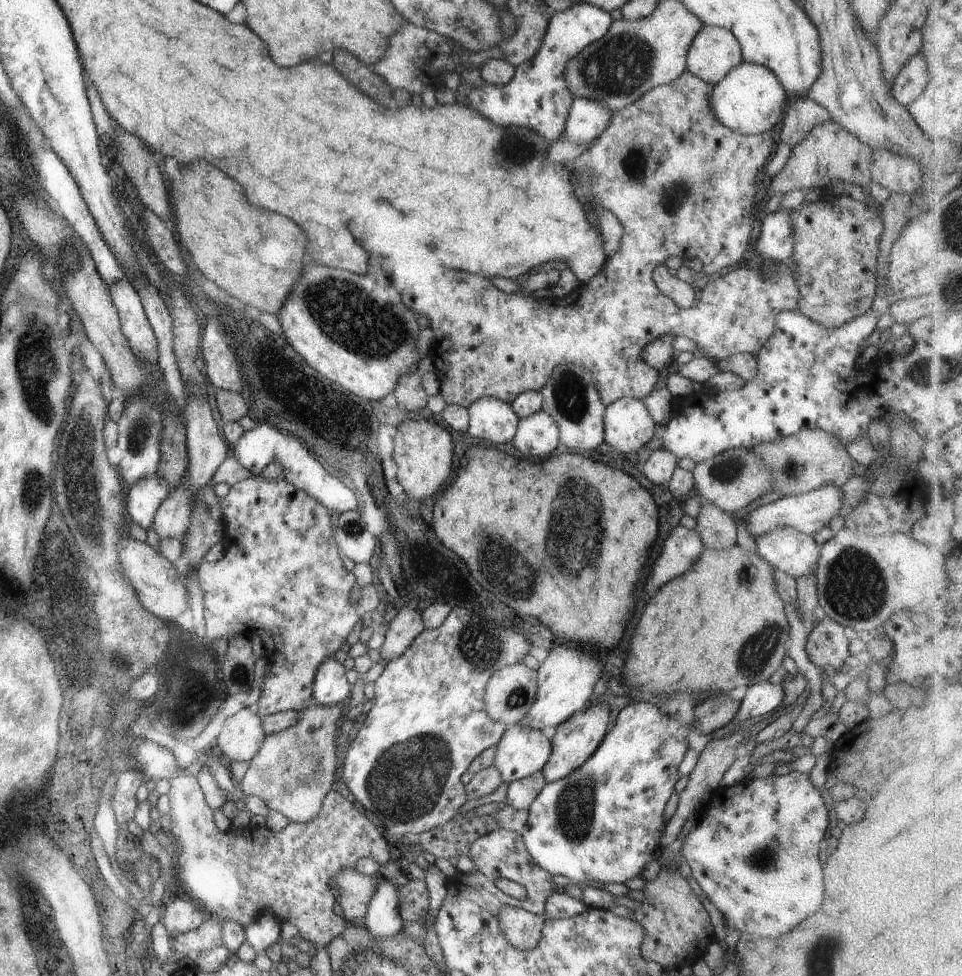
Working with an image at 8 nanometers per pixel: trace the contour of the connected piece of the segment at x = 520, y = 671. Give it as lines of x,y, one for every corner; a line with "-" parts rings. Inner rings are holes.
513,664
494,672
484,690
484,705
489,718
509,727
518,723
532,707
538,688
536,672

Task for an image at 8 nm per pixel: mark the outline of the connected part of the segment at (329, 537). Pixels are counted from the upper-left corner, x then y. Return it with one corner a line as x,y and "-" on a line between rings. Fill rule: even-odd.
253,475
240,480
230,485
228,493
220,500
220,507
224,521
224,531
220,543
223,546
224,554
217,561
212,563
205,562
196,568
196,579
202,590
205,641
210,642
213,639
221,638
221,636
231,638
233,635
239,634
241,630
243,632
255,630
255,635
259,634
259,638
263,638
263,648
269,665
267,666
267,673
260,679
260,695
255,703
255,707
253,707
254,712
261,718
279,711
296,710
299,712
305,707
310,707
314,704
311,691
317,667
326,658
333,657
333,654
339,649
341,642
345,640
351,628
361,618
367,617
369,615
367,612
371,612
379,604
377,590
375,590
372,584
363,585
360,588
359,603
356,606
351,604
350,593
352,586
356,583
356,578
352,571
347,571
341,563
341,554
329,523
330,514
314,498
307,496
306,492
296,489
291,484
287,484
283,479
266,481
259,475

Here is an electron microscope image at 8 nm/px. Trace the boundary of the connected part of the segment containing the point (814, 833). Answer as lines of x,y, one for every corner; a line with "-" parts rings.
790,771
761,779
746,777
733,786
717,788
701,806
698,820
679,850
690,868
690,876
722,914
725,928
775,938
819,908
823,882
817,850
822,848
829,820
821,790
811,785
805,773

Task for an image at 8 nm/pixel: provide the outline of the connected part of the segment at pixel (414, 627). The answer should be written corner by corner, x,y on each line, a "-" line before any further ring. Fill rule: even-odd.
401,607
384,633
384,642
378,649
380,657
387,662
400,655
424,626
420,612
414,608

